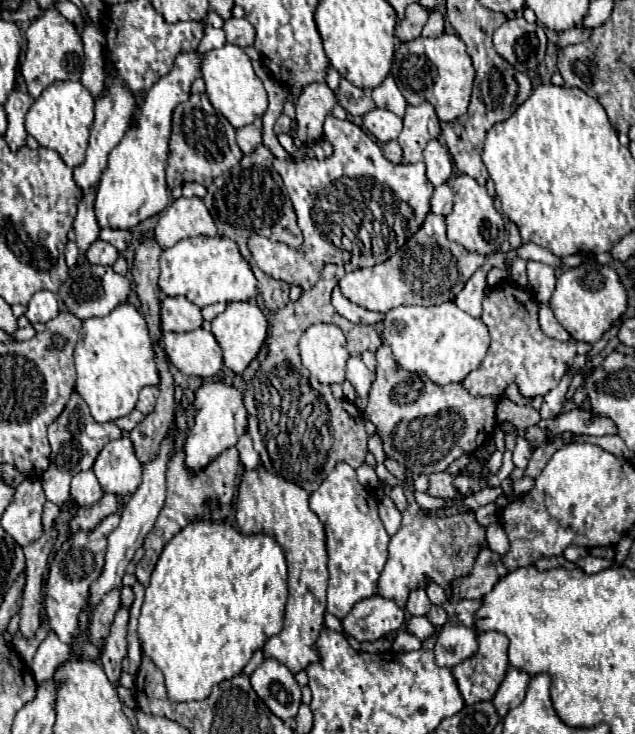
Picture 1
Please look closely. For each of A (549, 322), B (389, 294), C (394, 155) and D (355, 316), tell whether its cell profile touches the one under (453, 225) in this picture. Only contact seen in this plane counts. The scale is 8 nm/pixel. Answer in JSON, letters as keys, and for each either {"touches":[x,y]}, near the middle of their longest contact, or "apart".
{"A":"apart","B":{"touches":[459,243]},"C":"apart","D":"apart"}

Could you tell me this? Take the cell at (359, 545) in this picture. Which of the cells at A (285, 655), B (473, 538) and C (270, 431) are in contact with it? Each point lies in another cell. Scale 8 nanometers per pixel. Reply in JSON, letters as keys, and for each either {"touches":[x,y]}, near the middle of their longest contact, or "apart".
{"A":{"touches":[325,549]},"B":{"touches":[383,566]},"C":{"touches":[331,470]}}

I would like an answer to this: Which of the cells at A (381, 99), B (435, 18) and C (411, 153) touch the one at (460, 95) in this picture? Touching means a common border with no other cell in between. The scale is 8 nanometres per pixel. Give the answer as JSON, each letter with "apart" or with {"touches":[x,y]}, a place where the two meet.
{"A":{"touches":[399,88]},"B":{"touches":[433,36]},"C":{"touches":[431,105]}}

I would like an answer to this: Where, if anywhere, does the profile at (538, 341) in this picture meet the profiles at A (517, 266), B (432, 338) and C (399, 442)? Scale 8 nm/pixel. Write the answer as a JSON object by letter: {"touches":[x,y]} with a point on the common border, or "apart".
{"A":{"touches":[519,285]},"B":{"touches":[485,354]},"C":{"touches":[476,395]}}

